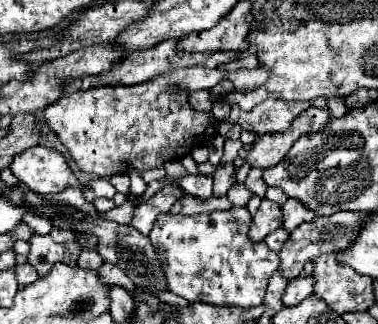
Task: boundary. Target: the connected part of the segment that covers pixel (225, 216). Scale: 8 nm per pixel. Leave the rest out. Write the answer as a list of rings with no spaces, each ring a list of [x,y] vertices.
[[[232,207],[210,215],[170,215],[154,221],[150,241],[160,253],[168,289],[190,303],[218,307],[258,307],[264,303],[266,285],[280,267],[280,257],[268,247],[254,247],[248,237],[252,215],[246,207]]]

